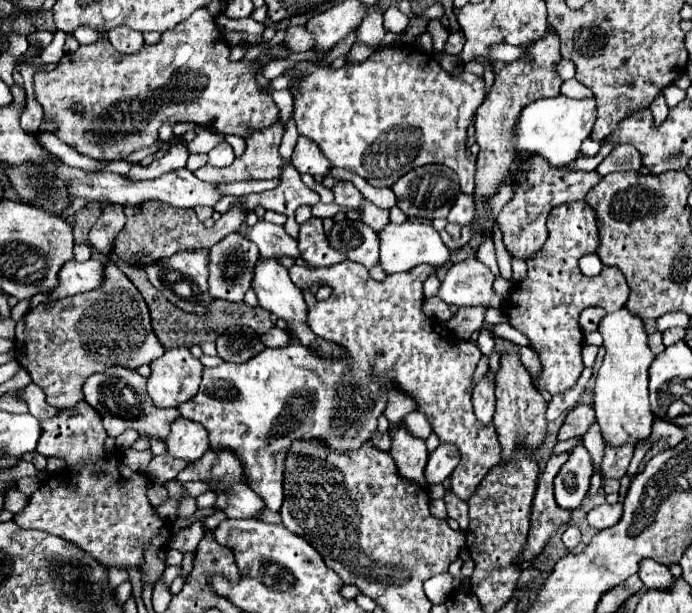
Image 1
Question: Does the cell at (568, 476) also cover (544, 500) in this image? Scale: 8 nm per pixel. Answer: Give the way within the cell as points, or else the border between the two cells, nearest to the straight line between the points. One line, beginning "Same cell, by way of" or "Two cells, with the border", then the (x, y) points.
Two cells, with the border (569, 453), (569, 459), (561, 466), (559, 473), (555, 476), (554, 495), (557, 504), (562, 509), (571, 511)

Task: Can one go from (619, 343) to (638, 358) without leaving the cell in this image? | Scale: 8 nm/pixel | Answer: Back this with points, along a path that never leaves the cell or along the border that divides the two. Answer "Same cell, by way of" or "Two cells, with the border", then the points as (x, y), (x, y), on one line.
Same cell, by way of (628, 350)

